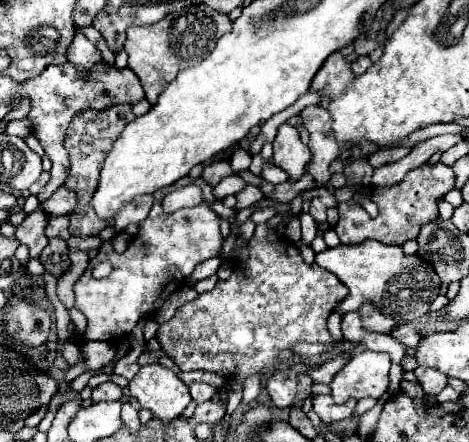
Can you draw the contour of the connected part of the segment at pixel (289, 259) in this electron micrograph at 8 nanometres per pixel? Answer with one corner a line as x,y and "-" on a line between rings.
268,222
258,224
252,240
248,242
248,256
234,264
234,272
228,280
220,280
210,292
196,296
192,302
186,302
170,322
160,324
156,338
166,352
174,360
180,370
210,370
222,374
226,378
234,376
246,380
258,372
272,372
282,362
278,354
282,350
292,350
292,342
330,342
330,332
326,328
326,318
334,310
334,306
348,294
348,288
328,270
306,264
300,256
300,248
280,236

